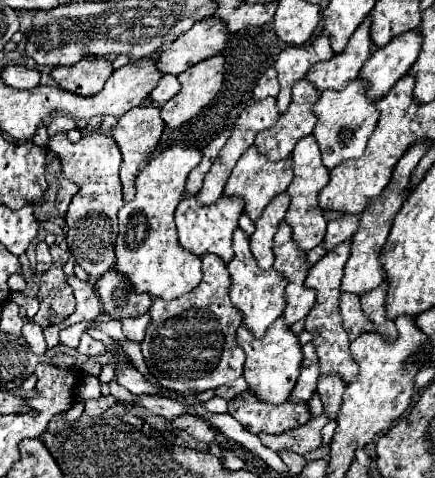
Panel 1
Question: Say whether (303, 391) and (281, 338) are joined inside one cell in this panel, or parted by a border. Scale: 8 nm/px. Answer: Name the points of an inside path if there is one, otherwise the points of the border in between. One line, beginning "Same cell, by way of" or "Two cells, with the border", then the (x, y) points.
Two cells, with the border (288, 400), (289, 395), (291, 394), (293, 387), (295, 387), (297, 379), (299, 378), (301, 372), (302, 347)

